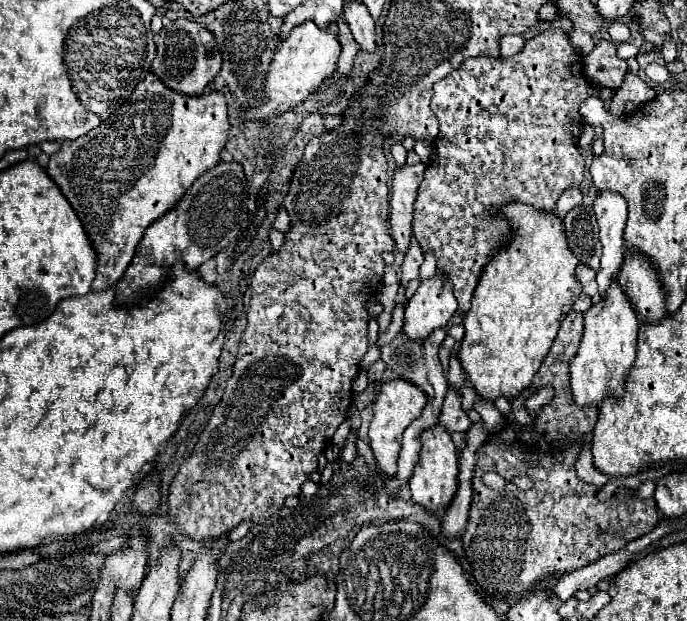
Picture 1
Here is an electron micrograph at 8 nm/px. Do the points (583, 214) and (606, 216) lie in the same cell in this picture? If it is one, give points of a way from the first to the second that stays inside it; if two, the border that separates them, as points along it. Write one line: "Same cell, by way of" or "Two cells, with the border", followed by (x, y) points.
Two cells, with the border (596, 271), (599, 271), (602, 254), (597, 217), (594, 215), (593, 210), (593, 204), (598, 198), (598, 192)

